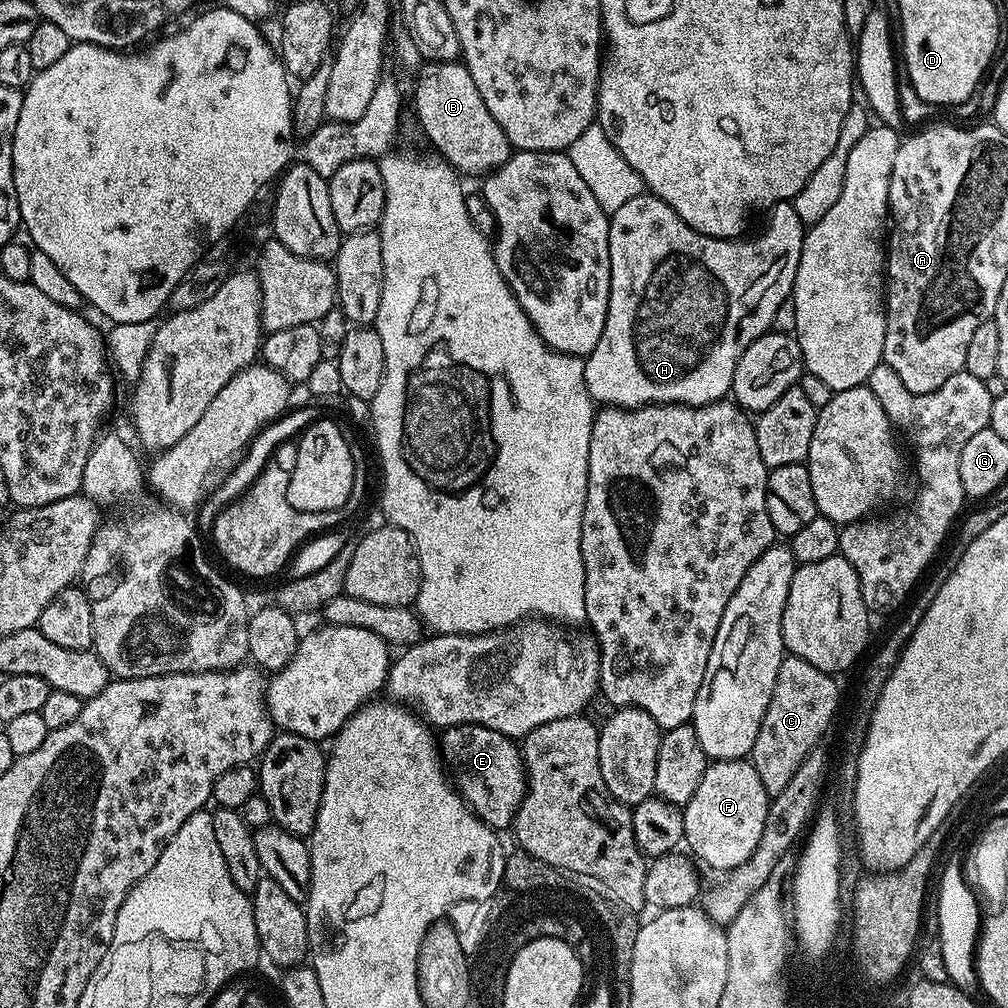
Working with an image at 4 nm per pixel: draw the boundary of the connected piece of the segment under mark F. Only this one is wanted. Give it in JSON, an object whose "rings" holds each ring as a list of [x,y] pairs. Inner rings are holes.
{"rings":[[[751,759],[711,761],[702,774],[702,782],[698,782],[698,790],[694,790],[694,798],[682,808],[683,843],[686,848],[688,844],[687,851],[697,861],[700,859],[702,863],[717,868],[720,874],[742,866],[742,862],[758,850],[762,830],[766,827],[769,799],[766,786],[762,786],[762,778],[758,778],[758,770],[754,770]]]}

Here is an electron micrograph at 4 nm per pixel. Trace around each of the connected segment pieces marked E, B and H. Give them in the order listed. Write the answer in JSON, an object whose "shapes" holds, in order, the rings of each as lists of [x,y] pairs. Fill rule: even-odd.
{"shapes":[[[[455,724],[452,728],[443,729],[442,756],[450,765],[450,776],[455,787],[464,797],[464,802],[471,808],[472,813],[483,824],[489,824],[494,830],[501,830],[500,828],[511,829],[512,820],[522,802],[526,787],[521,745],[513,737],[498,734],[498,730],[490,730],[481,724]]],[[[455,60],[428,62],[420,70],[416,80],[416,116],[425,138],[441,152],[437,153],[444,163],[452,165],[457,173],[477,178],[502,167],[514,149],[506,134],[502,134],[502,126],[494,122],[494,114],[486,110],[470,70]]],[[[651,194],[630,198],[630,202],[625,202],[621,208],[610,214],[608,221],[610,226],[610,294],[608,295],[606,326],[602,326],[602,338],[598,338],[598,346],[594,346],[594,350],[584,360],[586,390],[592,395],[597,405],[613,408],[643,408],[645,404],[685,404],[691,408],[697,408],[703,404],[713,404],[716,400],[725,399],[731,393],[734,370],[738,370],[738,358],[742,358],[744,351],[759,336],[771,329],[778,306],[782,306],[782,302],[792,295],[794,278],[798,274],[798,262],[802,258],[806,226],[798,218],[795,203],[791,200],[778,202],[770,209],[767,216],[768,225],[757,236],[750,237],[749,235],[740,248],[739,239],[719,240],[710,238],[706,234],[698,234],[698,230],[686,226],[686,222],[682,222],[682,218],[678,218],[678,214],[674,214],[674,210],[666,206],[666,202],[662,202]]]]}

